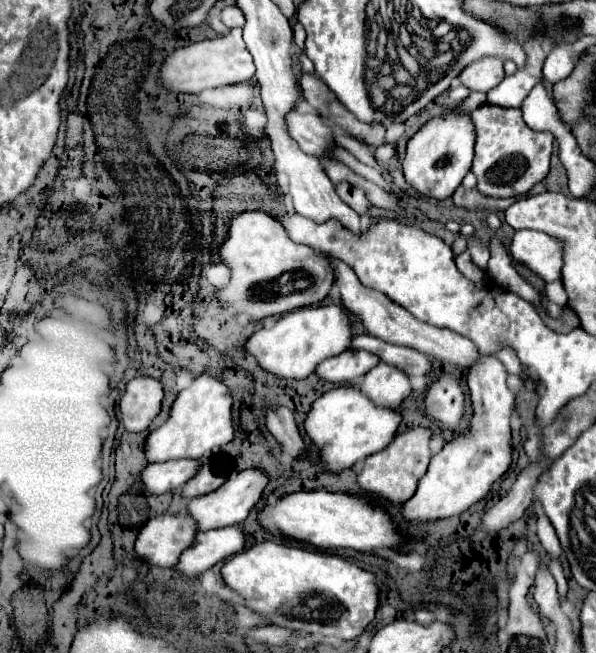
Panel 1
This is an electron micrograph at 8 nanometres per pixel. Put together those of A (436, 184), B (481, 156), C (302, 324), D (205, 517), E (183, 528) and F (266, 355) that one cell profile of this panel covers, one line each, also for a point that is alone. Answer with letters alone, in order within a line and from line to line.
A
B
C F
D
E

